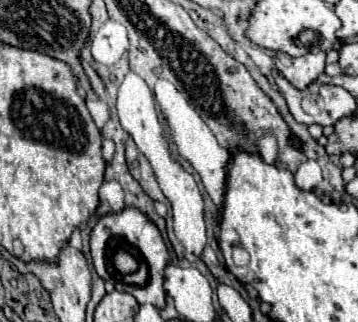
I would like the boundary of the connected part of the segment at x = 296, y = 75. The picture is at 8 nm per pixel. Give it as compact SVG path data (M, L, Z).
M322 51L308 53L302 57L290 57L284 53L276 53L274 57L276 69L284 79L288 79L296 89L304 89L310 83L316 81L316 77L324 71L322 61L326 61L326 55L322 57Z

